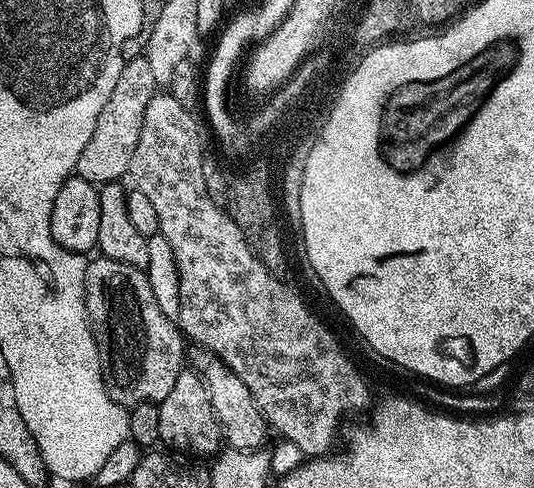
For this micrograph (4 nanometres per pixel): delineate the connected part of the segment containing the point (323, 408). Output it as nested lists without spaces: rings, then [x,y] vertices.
[[[155,94],[152,102],[148,102],[148,106],[144,110],[144,122],[140,130],[140,142],[136,142],[136,150],[132,154],[132,162],[130,163],[129,179],[134,179],[133,187],[140,193],[146,195],[152,202],[152,207],[156,210],[156,218],[158,219],[158,231],[161,239],[166,239],[166,244],[170,247],[170,256],[174,259],[174,268],[178,271],[178,316],[176,315],[176,323],[185,339],[191,345],[201,349],[206,349],[218,359],[222,359],[224,365],[236,374],[240,381],[251,391],[252,398],[256,402],[256,406],[262,411],[263,418],[271,429],[274,428],[283,437],[285,443],[293,444],[298,448],[303,457],[313,458],[315,456],[327,455],[335,447],[334,435],[339,435],[339,428],[343,421],[345,412],[353,411],[354,408],[359,408],[360,411],[367,411],[371,404],[367,401],[366,388],[363,387],[362,381],[355,375],[354,369],[350,368],[350,364],[346,363],[342,354],[338,352],[337,345],[326,335],[323,328],[320,327],[323,319],[315,309],[310,309],[296,293],[293,292],[289,283],[282,283],[278,276],[269,268],[265,268],[260,262],[260,258],[248,246],[248,242],[244,238],[244,234],[240,234],[240,226],[236,226],[236,222],[229,214],[225,207],[222,208],[216,201],[210,197],[210,188],[206,185],[206,168],[202,165],[202,132],[194,125],[194,120],[190,117],[191,109],[181,104],[176,98],[169,94]]]

